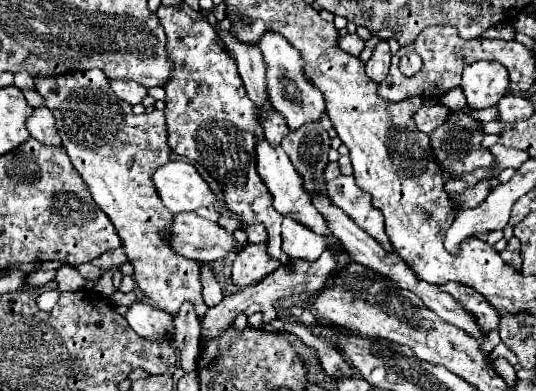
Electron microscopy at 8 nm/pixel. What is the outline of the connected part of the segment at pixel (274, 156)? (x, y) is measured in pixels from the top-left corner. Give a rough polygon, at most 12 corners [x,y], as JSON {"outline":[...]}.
{"outline":[[267,139],[255,147],[259,177],[273,207],[327,235],[303,181],[281,147]]}

